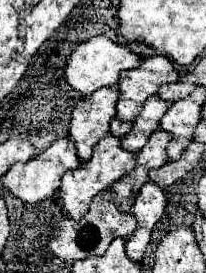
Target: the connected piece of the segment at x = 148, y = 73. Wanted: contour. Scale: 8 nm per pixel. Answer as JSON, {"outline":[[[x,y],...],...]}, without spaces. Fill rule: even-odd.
{"outline":[[[151,56],[141,62],[139,68],[121,72],[119,78],[119,102],[117,102],[117,118],[135,120],[137,112],[141,112],[145,100],[159,90],[163,82],[177,82],[179,72],[173,62],[165,56]]]}

